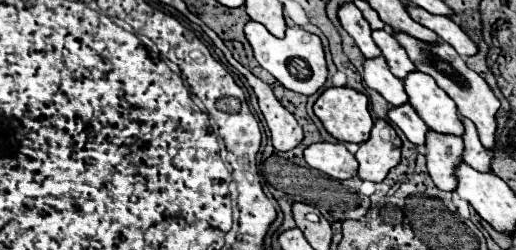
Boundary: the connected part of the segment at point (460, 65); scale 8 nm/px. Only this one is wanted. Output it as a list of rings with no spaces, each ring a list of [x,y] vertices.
[[[390,25],[384,27],[386,31],[390,31],[394,35],[394,39],[406,49],[408,57],[412,59],[412,63],[416,65],[418,71],[424,71],[428,75],[432,75],[436,79],[436,83],[454,99],[456,107],[458,107],[458,113],[462,117],[468,117],[476,129],[478,129],[478,135],[480,135],[480,141],[486,149],[494,149],[494,131],[496,131],[496,111],[500,109],[500,101],[496,99],[496,95],[492,93],[492,89],[488,87],[488,83],[476,73],[472,71],[464,59],[454,51],[454,47],[446,41],[436,41],[436,43],[428,43],[428,41],[420,41],[408,33],[398,33],[394,31]]]

